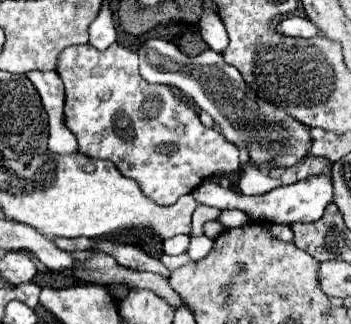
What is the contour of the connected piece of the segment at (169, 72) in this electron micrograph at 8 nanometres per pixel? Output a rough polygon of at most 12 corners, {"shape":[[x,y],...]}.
{"shape":[[150,38],[146,82],[180,88],[250,160],[296,166],[310,128],[222,54]]}

